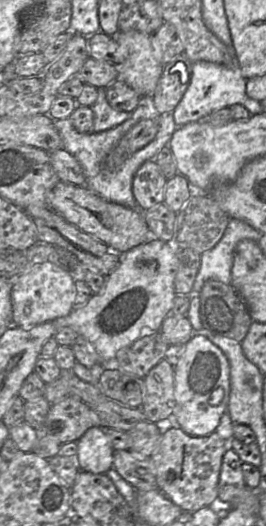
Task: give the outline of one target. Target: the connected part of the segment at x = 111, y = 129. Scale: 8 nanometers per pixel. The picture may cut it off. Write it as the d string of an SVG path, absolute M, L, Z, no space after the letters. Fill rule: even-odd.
M102 87L97 88L97 100L91 108L94 113L92 132L78 132L69 118L53 120L62 139L63 149L72 154L81 164L86 177L85 186L88 189L110 202L131 209L138 209L132 192L133 177L144 162L153 160L156 154L168 145L178 127L174 122L173 114L172 112L156 113L152 107L147 105L138 105L131 113L115 110L109 105L106 99L106 90ZM148 118L154 118L158 123L156 137L146 146L132 154L121 166L108 166L109 157L121 138L140 120Z

